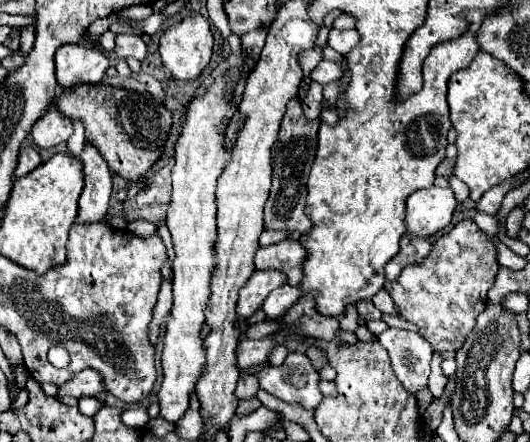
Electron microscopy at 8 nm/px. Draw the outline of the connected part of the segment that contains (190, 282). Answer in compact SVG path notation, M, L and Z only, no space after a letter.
M247 57L245 65L239 69L231 69L225 75L221 75L215 85L199 99L193 99L189 103L189 113L187 113L187 123L183 125L181 137L175 147L175 167L173 167L173 199L167 207L167 227L173 237L173 249L175 249L175 259L173 259L173 311L171 319L167 323L167 333L163 339L163 383L157 393L159 397L159 407L161 407L161 417L169 423L177 423L183 419L185 411L189 409L191 393L195 391L197 381L203 375L203 365L205 365L205 341L201 339L201 325L205 321L205 305L211 295L211 279L217 263L217 253L215 253L215 243L217 243L217 225L215 225L215 213L217 213L217 199L215 199L215 185L217 179L223 171L223 163L227 161L227 149L225 149L225 139L217 133L217 127L223 125L225 117L233 117L235 109L231 107L231 101L223 99L223 93L227 87L235 87L237 81L241 79L245 67L247 67Z

